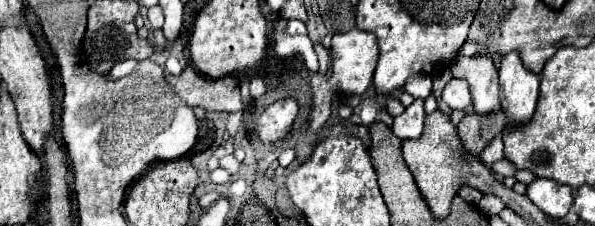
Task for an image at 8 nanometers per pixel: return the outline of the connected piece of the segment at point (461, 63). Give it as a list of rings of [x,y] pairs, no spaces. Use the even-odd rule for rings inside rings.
[[[458,56],[454,60],[454,64],[450,64],[450,72],[454,78],[468,80],[476,114],[490,116],[490,114],[498,112],[498,108],[500,108],[498,70],[494,68],[492,58]]]

